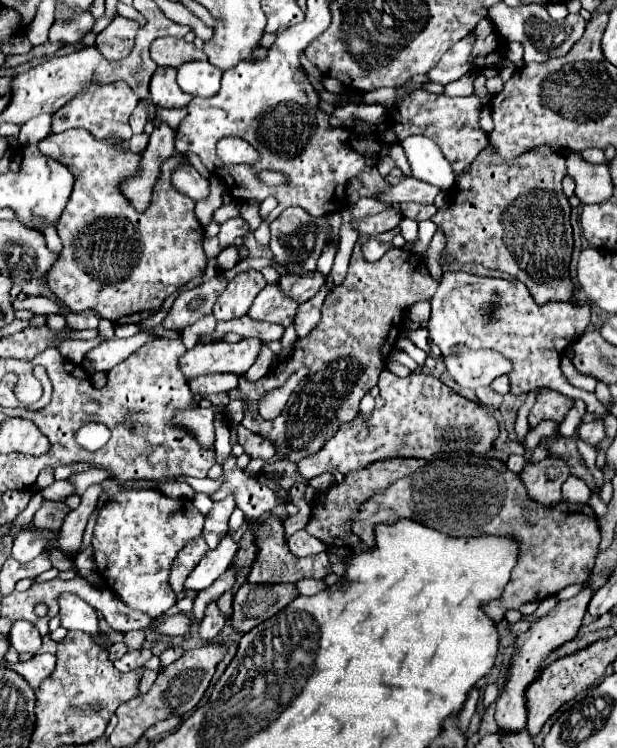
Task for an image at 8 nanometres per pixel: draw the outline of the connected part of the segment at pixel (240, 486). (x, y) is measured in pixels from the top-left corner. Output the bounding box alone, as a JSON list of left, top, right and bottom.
[209,453,281,523]

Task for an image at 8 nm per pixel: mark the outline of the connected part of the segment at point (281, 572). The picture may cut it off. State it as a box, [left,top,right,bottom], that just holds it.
[249,517,331,583]

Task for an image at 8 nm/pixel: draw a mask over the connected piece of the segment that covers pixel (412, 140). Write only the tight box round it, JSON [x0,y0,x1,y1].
[401,135,453,191]

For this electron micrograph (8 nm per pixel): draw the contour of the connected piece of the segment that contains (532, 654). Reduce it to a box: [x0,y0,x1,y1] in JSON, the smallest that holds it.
[497,587,593,731]

